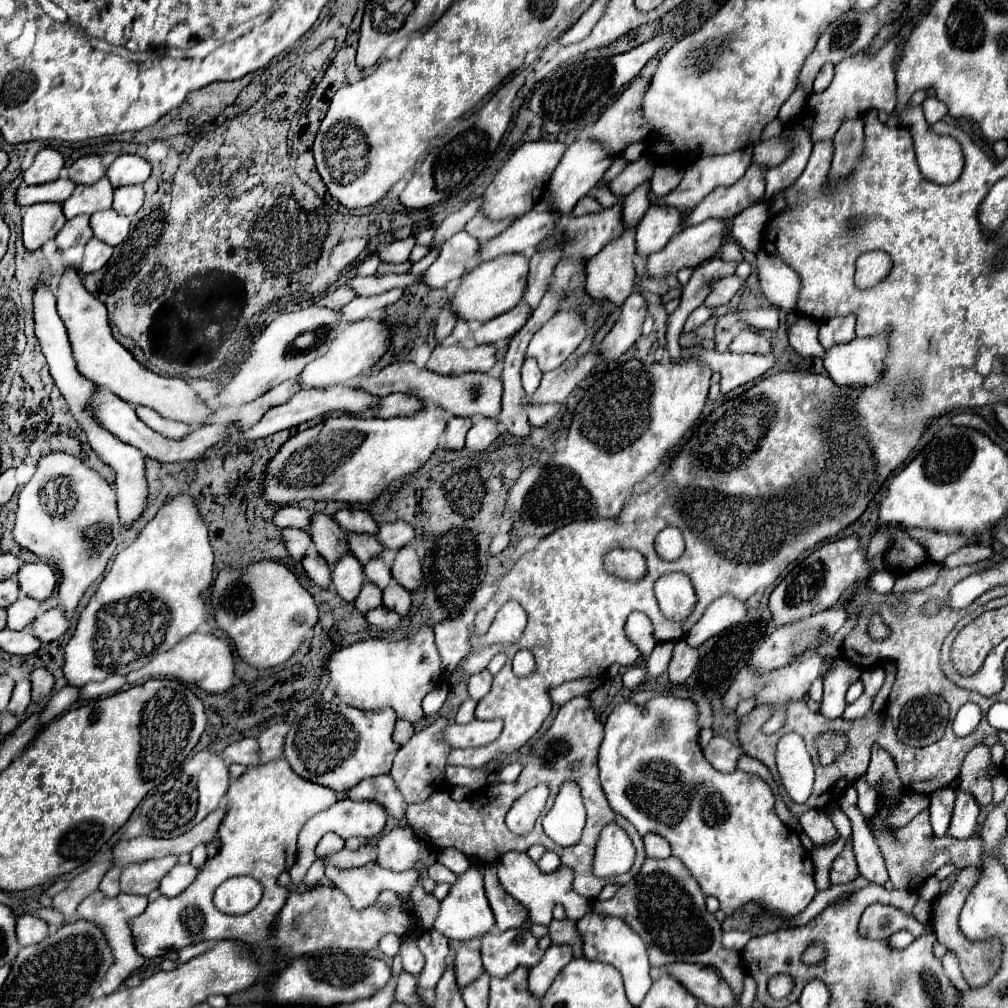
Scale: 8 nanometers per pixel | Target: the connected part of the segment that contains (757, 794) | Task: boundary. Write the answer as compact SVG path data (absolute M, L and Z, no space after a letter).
M657 695L651 701L647 701L645 705L617 705L617 709L611 711L611 715L605 721L605 737L601 741L599 747L599 771L601 771L601 785L603 791L607 795L609 805L623 815L625 819L629 819L635 829L645 835L645 833L659 833L663 835L669 843L671 843L671 851L675 857L679 857L685 867L691 871L691 875L697 879L697 883L701 885L701 891L705 895L713 895L719 899L719 905L723 909L723 913L733 913L735 909L739 909L739 905L743 905L743 901L759 901L763 905L767 905L769 909L775 909L775 913L801 913L811 899L817 893L815 881L813 881L813 861L811 857L807 857L807 851L803 849L797 833L793 829L787 829L785 823L781 823L781 819L775 813L775 797L769 789L769 785L759 779L757 775L751 773L743 773L743 771L735 771L735 773L721 773L717 771L711 763L707 763L707 759L701 753L699 747L699 707L691 701L691 699L681 699L681 697L673 697L673 695Z

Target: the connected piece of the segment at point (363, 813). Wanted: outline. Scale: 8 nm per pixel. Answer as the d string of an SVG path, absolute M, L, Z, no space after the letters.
M343 799L343 801L337 801L331 809L315 815L313 819L309 819L301 833L299 833L299 841L297 841L297 861L293 865L293 869L289 871L291 875L292 887L287 888L288 891L295 889L303 881L307 869L311 867L311 863L315 861L315 845L319 843L319 839L325 835L325 833L337 833L339 837L343 839L349 839L349 837L359 837L359 839L371 839L375 835L381 833L381 829L385 827L385 819L387 819L387 813L383 813L383 807L381 805L375 805L373 801L365 801L365 803L357 803L357 801L351 801L351 799Z

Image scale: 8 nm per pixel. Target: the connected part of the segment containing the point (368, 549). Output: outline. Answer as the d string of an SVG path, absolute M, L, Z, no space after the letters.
M347 533L347 545L349 545L349 551L361 563L367 563L371 557L377 557L383 553L383 547L379 545L377 537L367 533Z

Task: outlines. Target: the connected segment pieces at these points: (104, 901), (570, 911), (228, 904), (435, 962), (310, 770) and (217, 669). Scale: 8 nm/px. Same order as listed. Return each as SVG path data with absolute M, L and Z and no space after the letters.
M95 891L91 893L89 897L85 897L81 901L81 905L77 907L77 919L83 919L83 921L89 921L93 925L97 925L101 929L101 933L105 935L107 939L107 945L111 949L111 955L113 955L113 963L111 967L107 969L103 981L101 981L101 989L103 993L113 993L119 989L119 985L133 973L137 971L143 963L145 963L145 957L137 953L135 945L133 945L133 935L131 935L131 927L129 927L129 921L135 919L137 915L141 915L147 907L147 897L135 897L135 895L125 895L125 893L119 893L117 897L105 897L101 891Z
M505 853L499 861L499 881L501 881L503 889L529 911L531 923L547 927L553 919L551 911L553 911L555 903L561 903L565 907L567 919L571 919L571 921L577 921L579 917L583 917L591 909L589 899L577 895L571 889L571 881L573 881L571 869L561 867L553 873L541 873L539 867L535 865L535 861L531 861L531 857L527 853Z
M233 877L215 889L213 903L221 913L245 915L261 899L263 887L251 877Z
M427 929L417 939L419 951L425 955L425 967L417 975L417 985L421 989L435 989L437 981L447 969L447 957L449 957L449 939L443 937L435 929Z
M321 701L315 705L313 713L291 725L291 731L285 737L283 757L303 779L327 785L335 793L345 795L359 781L389 773L391 761L401 747L393 741L395 721L397 715L391 707L363 711L349 705Z
M193 633L179 641L173 649L167 653L161 653L159 657L153 657L143 669L133 671L127 675L129 685L139 685L143 683L141 679L151 679L151 677L171 677L179 679L185 683L193 683L199 689L207 693L221 693L229 689L235 683L235 673L233 673L233 653L231 647L225 639L219 639L215 635L203 635L203 633Z

